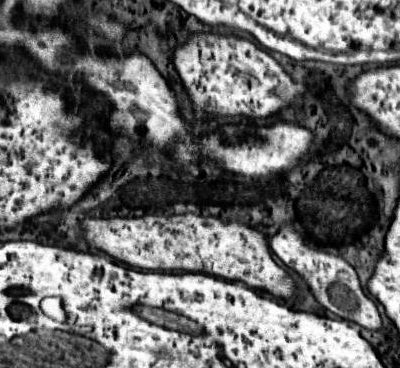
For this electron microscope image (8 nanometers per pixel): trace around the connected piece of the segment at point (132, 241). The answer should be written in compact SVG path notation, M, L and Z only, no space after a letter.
M144 215L130 219L90 219L82 223L86 243L108 253L110 257L144 271L192 271L220 275L222 279L242 281L248 287L264 289L276 297L290 299L296 295L296 285L290 275L274 263L266 237L240 221L224 223L218 217L186 215Z

